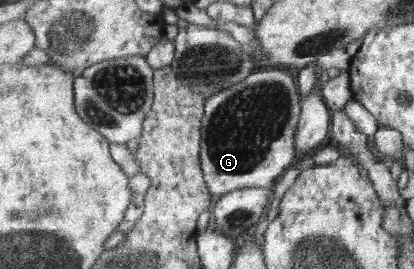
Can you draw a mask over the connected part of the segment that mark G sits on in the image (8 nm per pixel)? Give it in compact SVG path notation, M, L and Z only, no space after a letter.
M282 68L257 71L240 84L234 84L206 100L202 122L202 168L206 184L214 198L246 187L272 186L284 172L299 160L296 152L296 128L301 118L301 96L298 84Z

